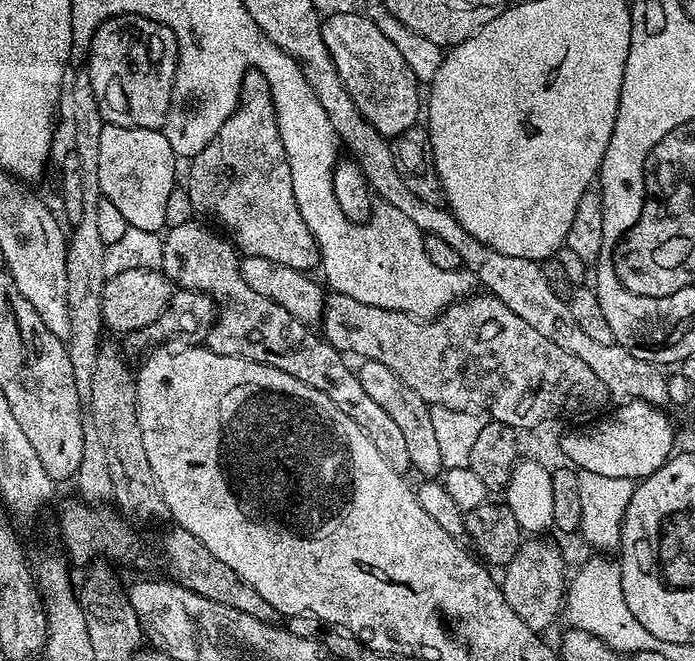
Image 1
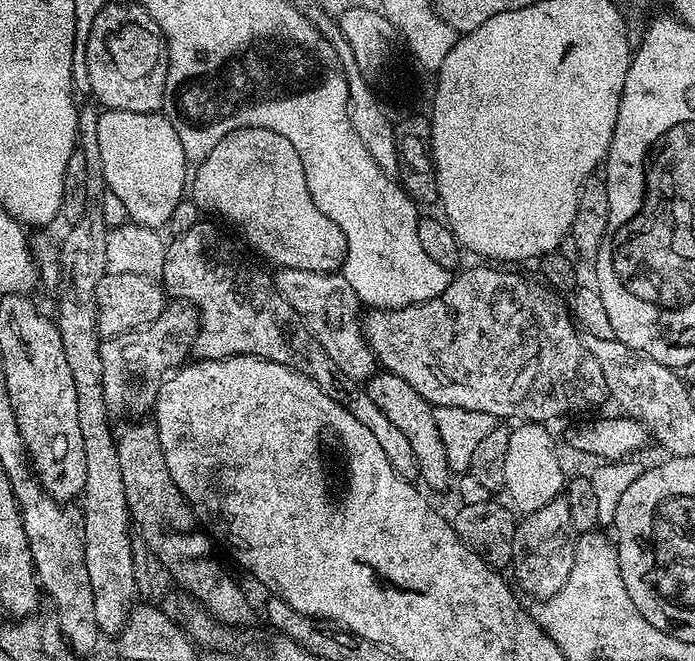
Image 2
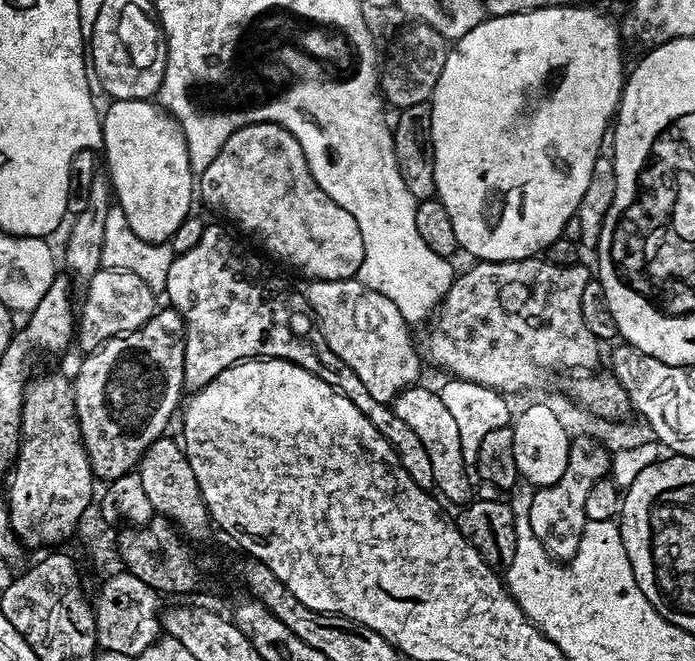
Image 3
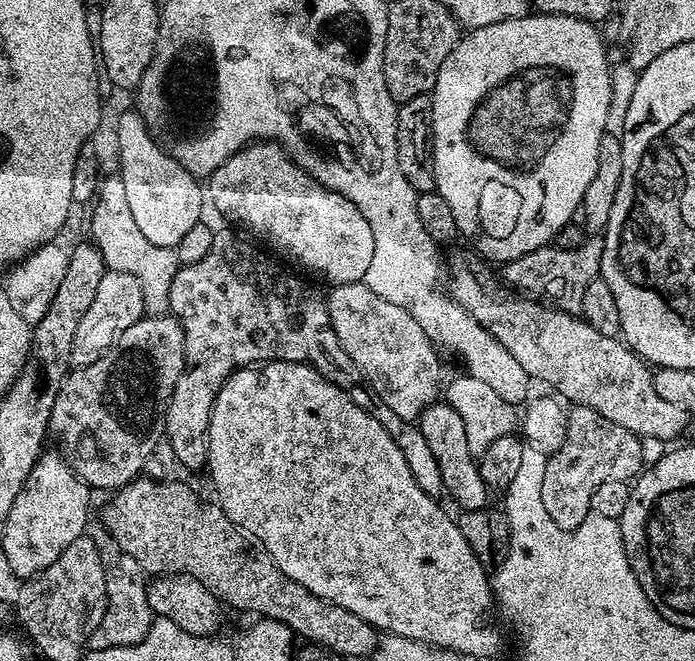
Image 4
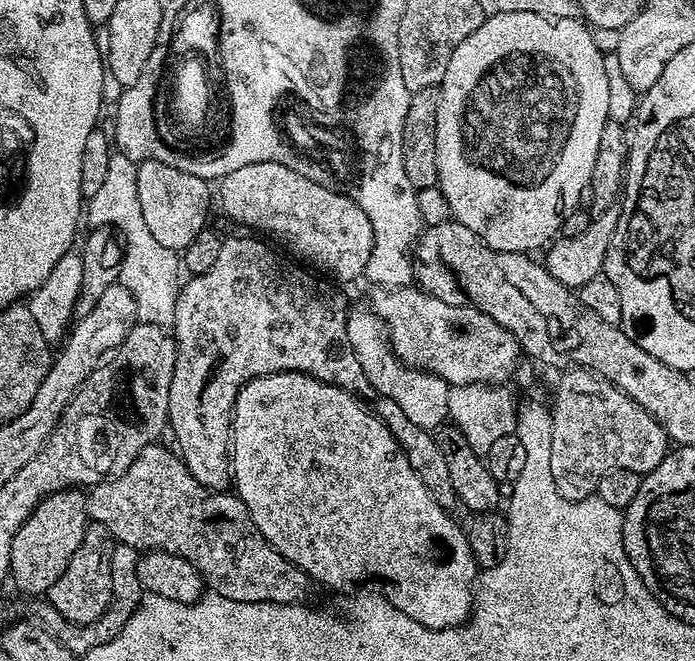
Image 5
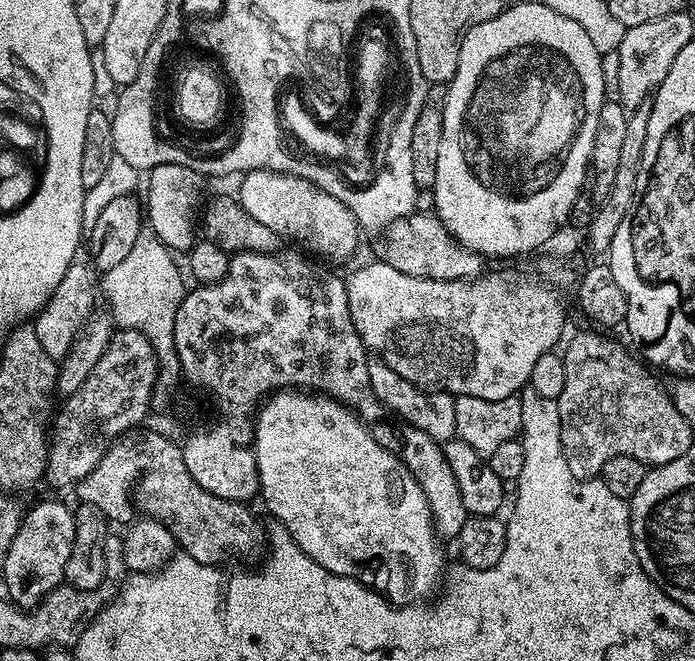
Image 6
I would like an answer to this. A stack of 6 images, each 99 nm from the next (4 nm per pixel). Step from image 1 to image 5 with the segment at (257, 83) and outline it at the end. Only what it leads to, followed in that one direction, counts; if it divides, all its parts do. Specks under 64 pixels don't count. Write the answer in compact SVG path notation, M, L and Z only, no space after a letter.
M254 162L219 181L220 204L248 228L285 240L301 261L317 264L329 277L352 280L364 276L376 243L370 218L348 196L322 186L278 162Z

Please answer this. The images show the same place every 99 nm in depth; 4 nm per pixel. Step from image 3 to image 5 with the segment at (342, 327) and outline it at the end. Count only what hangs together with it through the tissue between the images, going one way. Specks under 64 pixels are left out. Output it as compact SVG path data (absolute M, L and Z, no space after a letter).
M353 307L349 311L346 334L366 378L370 378L370 386L374 386L374 390L378 390L378 394L398 403L398 406L410 415L411 421L415 425L422 426L431 432L445 425L448 420L450 385L434 374L403 364L392 351L388 333L384 331L384 323L376 317L371 307Z

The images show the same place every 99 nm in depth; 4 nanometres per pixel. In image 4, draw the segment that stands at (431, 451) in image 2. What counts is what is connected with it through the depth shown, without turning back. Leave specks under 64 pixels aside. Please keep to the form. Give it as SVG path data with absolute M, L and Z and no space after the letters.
M446 402L431 404L418 416L418 426L422 430L422 438L426 438L430 451L438 462L447 499L452 499L457 504L457 509L466 512L487 509L490 489L483 481L477 457L470 454L470 446L466 442L466 426L462 426L458 410L454 410Z

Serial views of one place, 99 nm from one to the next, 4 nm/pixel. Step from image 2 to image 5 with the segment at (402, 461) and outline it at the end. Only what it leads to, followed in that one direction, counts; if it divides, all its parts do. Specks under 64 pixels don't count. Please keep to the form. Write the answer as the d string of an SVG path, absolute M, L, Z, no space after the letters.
M232 236L216 252L212 265L205 272L197 274L193 280L183 281L178 294L178 306L174 306L174 322L170 325L176 338L176 361L174 378L170 382L168 399L167 427L172 428L176 439L175 447L184 465L202 482L202 486L216 492L225 491L232 484L232 407L236 404L236 395L259 376L269 376L275 372L306 372L316 380L333 384L343 392L359 398L375 416L390 430L390 434L400 444L410 466L422 478L426 490L445 510L457 507L454 482L450 480L450 469L435 435L422 426L415 425L410 415L402 410L398 403L374 390L370 378L362 370L358 358L348 341L346 322L349 305L344 305L344 296L335 292L329 281L315 280L307 267L299 263L291 264L283 260L274 249L260 240L251 240L248 236Z

